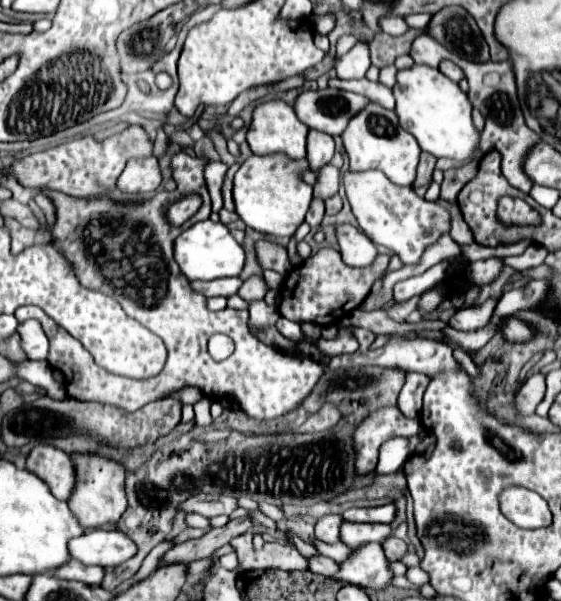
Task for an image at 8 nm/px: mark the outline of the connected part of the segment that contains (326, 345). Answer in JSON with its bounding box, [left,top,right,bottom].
[314,330,360,356]

